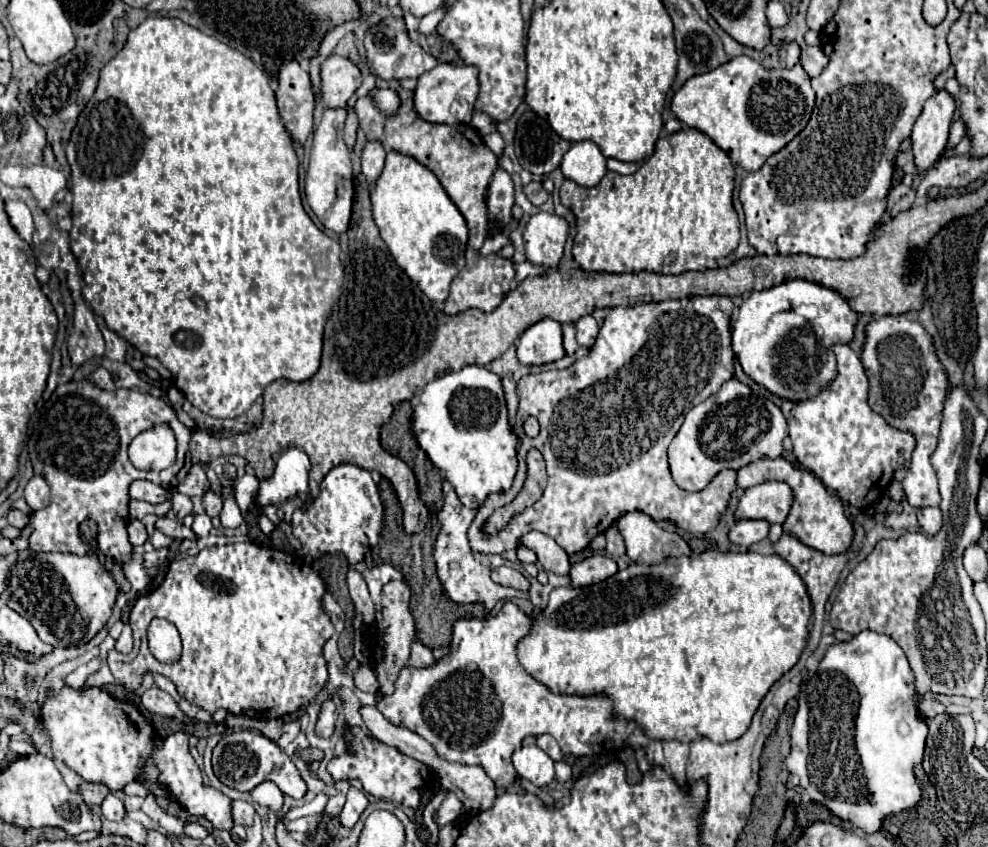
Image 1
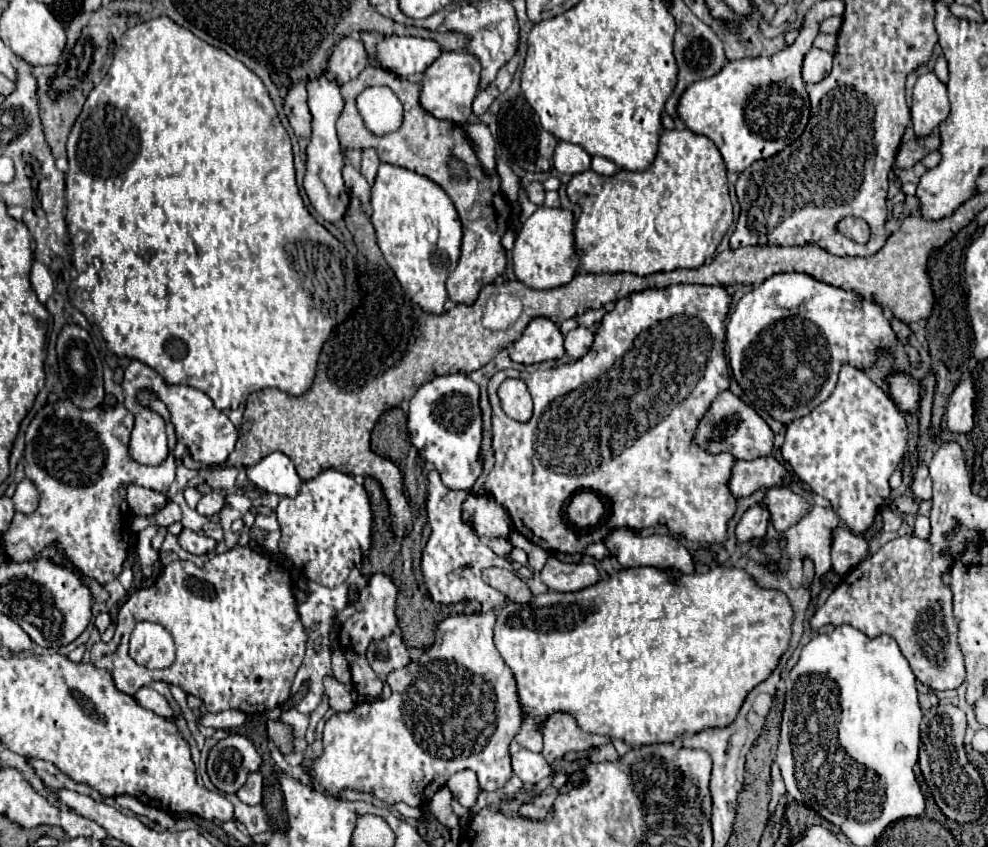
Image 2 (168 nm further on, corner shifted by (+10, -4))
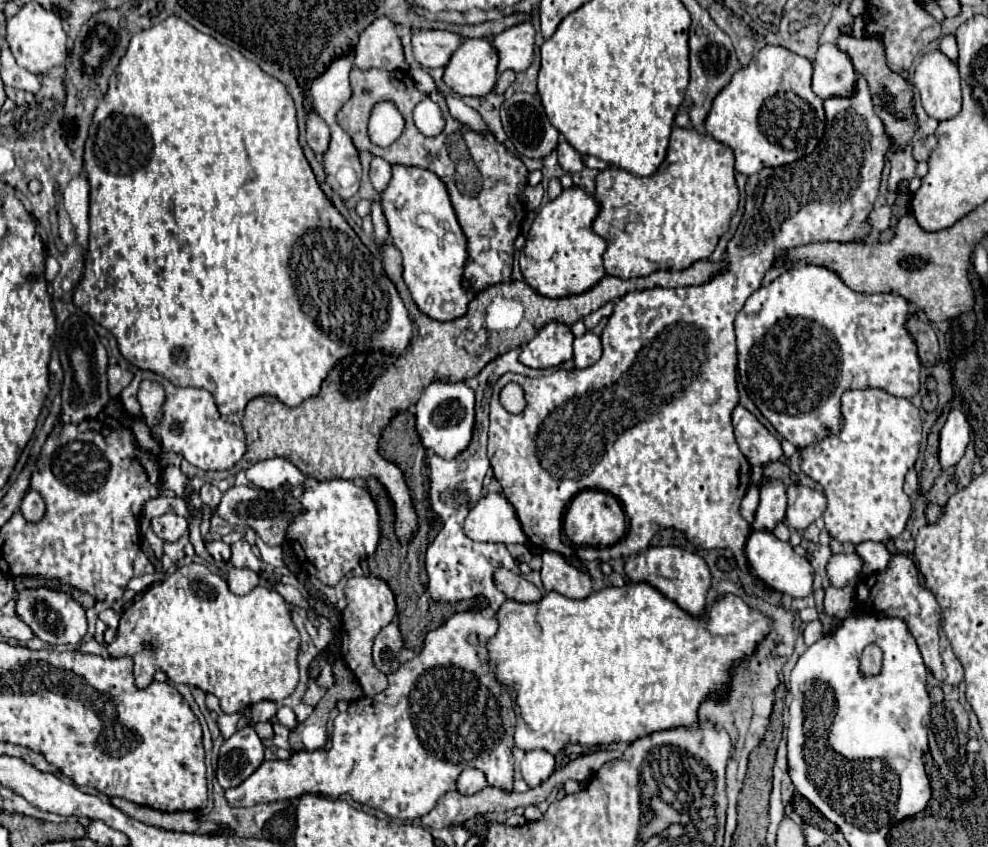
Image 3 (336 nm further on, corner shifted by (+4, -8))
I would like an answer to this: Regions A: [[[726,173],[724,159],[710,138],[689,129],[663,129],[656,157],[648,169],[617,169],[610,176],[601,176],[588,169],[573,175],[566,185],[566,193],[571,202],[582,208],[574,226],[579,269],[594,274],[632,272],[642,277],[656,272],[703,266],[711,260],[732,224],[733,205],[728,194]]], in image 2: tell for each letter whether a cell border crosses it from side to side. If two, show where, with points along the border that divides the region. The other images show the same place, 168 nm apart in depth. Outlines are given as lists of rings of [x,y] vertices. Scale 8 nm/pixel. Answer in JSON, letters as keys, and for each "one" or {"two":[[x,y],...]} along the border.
{"A":"one"}

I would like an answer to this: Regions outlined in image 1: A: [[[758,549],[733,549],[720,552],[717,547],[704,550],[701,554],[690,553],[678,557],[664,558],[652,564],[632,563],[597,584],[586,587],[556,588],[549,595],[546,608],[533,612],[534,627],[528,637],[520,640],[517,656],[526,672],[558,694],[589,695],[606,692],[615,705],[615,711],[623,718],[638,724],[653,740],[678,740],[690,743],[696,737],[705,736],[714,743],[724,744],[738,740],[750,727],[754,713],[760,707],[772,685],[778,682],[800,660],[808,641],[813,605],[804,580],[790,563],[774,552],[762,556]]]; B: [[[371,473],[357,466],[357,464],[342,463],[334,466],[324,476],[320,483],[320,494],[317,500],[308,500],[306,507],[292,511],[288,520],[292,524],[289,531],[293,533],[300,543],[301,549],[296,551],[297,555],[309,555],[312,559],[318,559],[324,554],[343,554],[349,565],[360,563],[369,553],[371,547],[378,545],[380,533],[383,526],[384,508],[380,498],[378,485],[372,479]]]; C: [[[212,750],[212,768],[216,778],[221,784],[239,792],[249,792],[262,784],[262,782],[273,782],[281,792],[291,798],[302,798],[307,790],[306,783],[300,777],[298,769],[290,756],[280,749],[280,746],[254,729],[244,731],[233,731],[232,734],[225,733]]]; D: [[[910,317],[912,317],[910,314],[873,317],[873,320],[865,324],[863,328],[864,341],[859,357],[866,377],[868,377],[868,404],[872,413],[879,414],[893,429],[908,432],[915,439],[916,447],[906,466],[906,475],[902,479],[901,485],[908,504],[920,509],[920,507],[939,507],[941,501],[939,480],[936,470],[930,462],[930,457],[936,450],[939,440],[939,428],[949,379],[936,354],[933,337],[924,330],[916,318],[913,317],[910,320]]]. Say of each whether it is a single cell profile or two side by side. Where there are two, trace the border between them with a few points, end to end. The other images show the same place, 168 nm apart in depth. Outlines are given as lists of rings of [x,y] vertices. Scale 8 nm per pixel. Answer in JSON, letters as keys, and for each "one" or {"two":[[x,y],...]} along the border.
{"A":"one","B":"one","C":"one","D":"one"}

